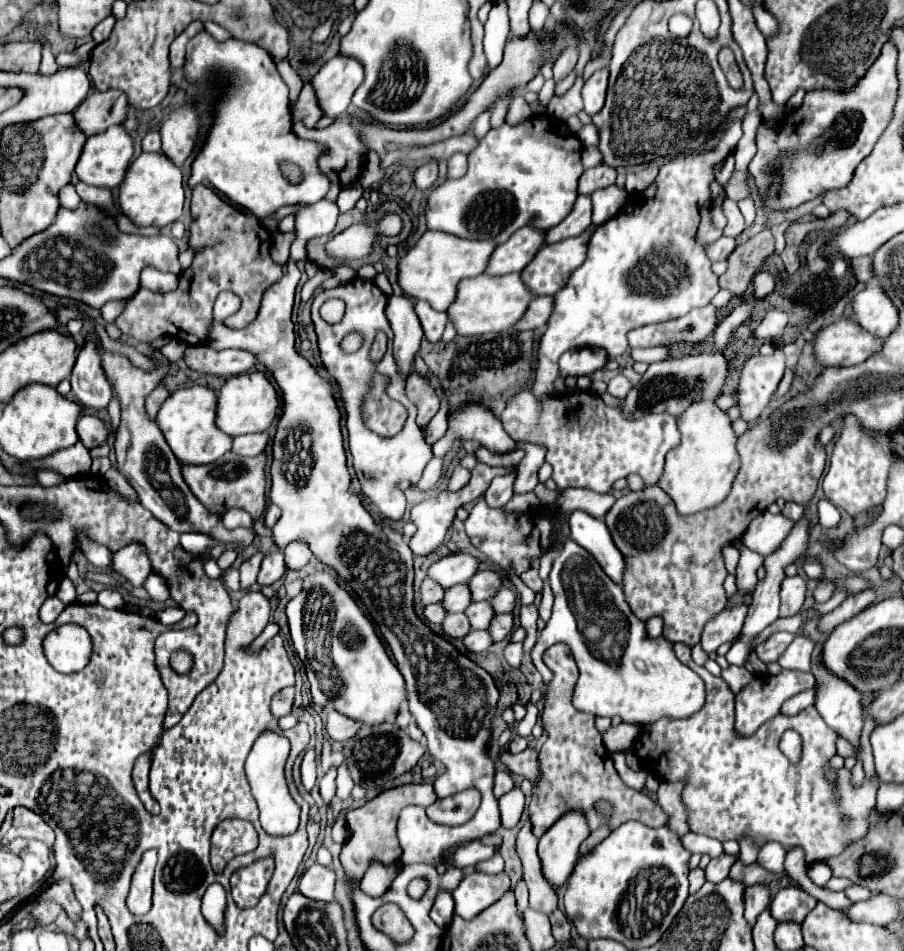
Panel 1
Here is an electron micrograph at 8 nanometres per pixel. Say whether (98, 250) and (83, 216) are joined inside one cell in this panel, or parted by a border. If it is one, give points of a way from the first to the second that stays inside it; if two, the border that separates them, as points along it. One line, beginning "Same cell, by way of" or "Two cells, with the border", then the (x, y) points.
Same cell, by way of (86, 241)

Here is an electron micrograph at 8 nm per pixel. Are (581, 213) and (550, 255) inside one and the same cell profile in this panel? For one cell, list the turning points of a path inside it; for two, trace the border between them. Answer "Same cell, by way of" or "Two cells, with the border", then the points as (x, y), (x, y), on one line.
Two cells, with the border (544, 245), (556, 244), (557, 242), (567, 240), (567, 238), (580, 236), (585, 230), (593, 227)

